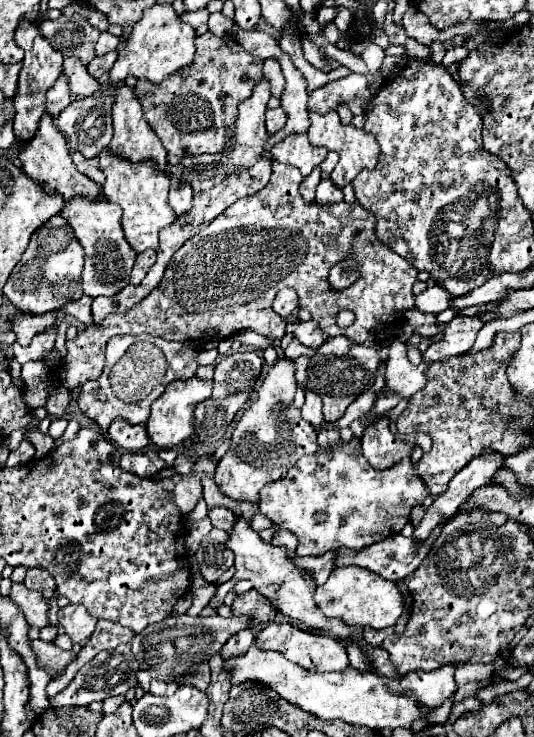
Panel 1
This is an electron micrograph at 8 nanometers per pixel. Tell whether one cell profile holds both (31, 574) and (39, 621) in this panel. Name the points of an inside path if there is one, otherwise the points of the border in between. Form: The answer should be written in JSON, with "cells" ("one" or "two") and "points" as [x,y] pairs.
{"cells":"two","points":[[23,582],[28,589],[39,591],[44,597],[46,597],[46,599],[50,600]]}

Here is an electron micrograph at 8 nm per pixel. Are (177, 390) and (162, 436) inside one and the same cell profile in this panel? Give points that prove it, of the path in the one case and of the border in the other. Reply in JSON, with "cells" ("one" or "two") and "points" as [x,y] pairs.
{"cells":"one","points":[[185,417]]}

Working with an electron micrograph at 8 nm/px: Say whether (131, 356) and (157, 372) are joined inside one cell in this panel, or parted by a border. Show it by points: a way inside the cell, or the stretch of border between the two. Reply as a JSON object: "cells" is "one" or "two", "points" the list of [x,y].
{"cells":"one","points":[[145,364]]}

